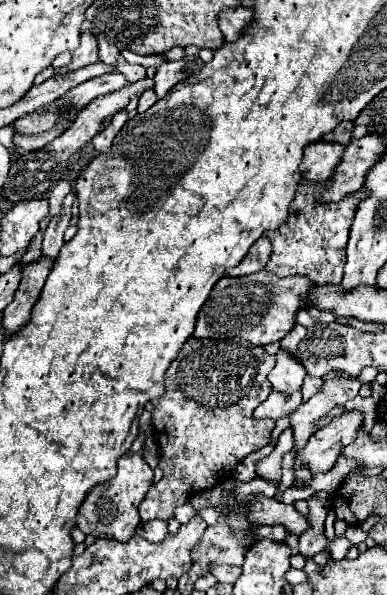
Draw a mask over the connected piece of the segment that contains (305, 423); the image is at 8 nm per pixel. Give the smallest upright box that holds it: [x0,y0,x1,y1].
[290,372,362,482]

